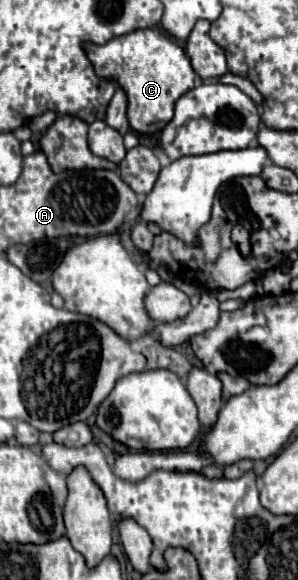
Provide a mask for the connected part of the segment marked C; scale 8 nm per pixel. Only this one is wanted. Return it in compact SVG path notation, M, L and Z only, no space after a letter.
M138 29L114 37L106 47L88 43L86 53L100 77L114 79L126 91L130 127L142 135L158 135L170 123L176 99L196 85L196 73L186 53L158 29Z

